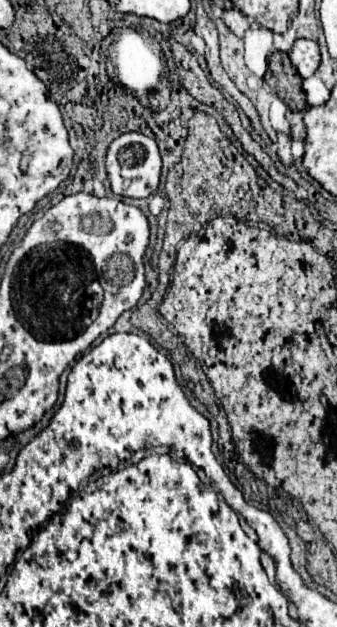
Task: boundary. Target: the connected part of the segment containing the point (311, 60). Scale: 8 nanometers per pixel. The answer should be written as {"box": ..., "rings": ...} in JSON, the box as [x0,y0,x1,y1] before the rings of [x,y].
{"box":[288,40,320,78],"rings":[[[296,40],[288,56],[302,78],[312,76],[320,64],[320,50],[314,40]]]}

